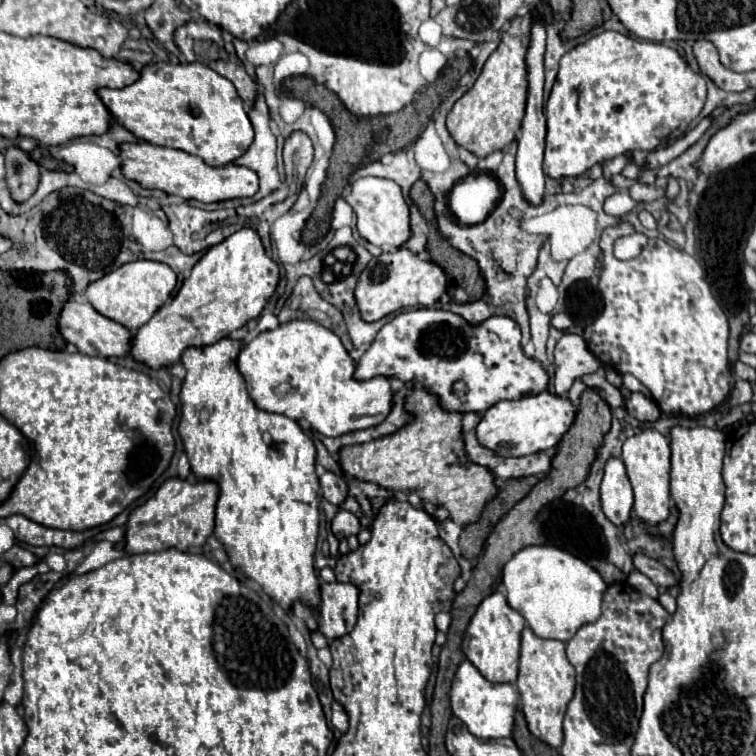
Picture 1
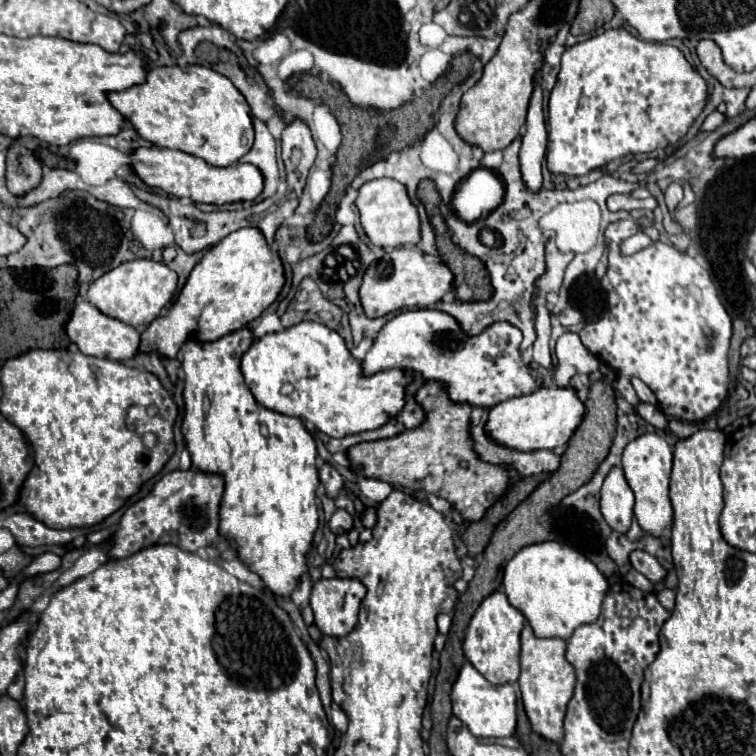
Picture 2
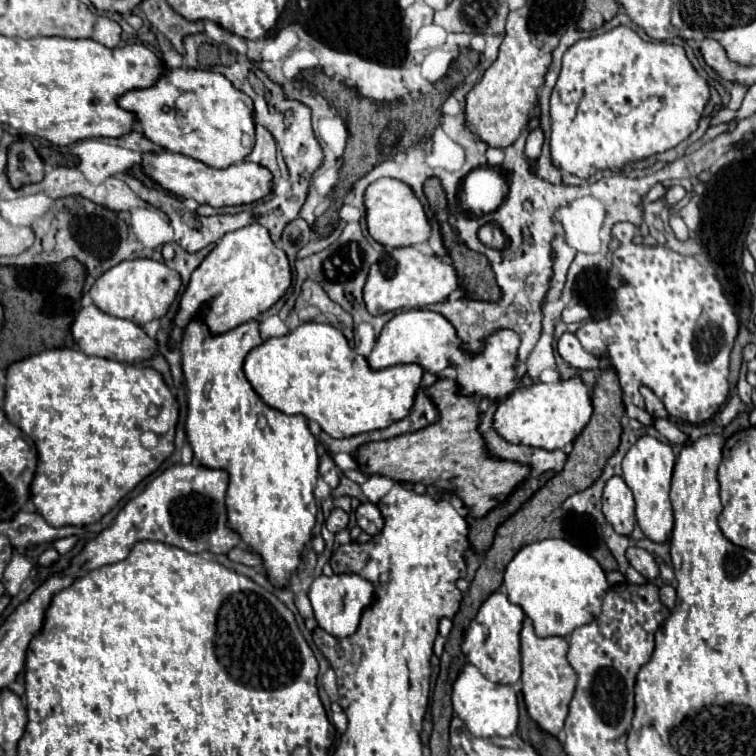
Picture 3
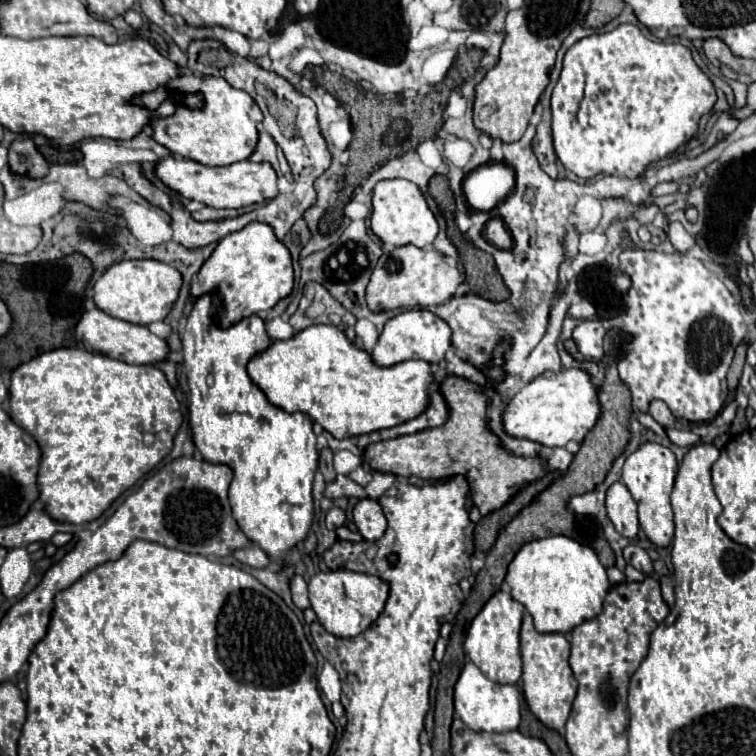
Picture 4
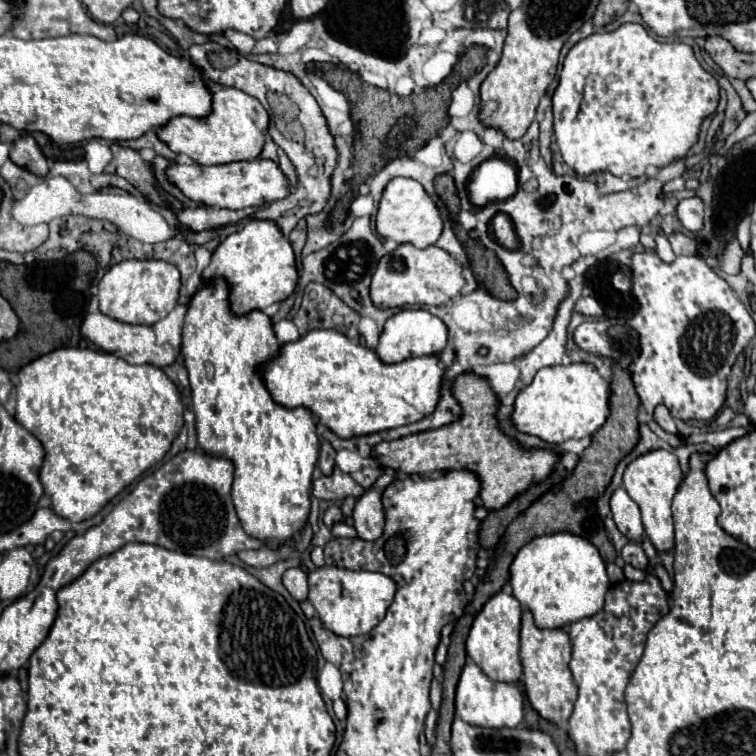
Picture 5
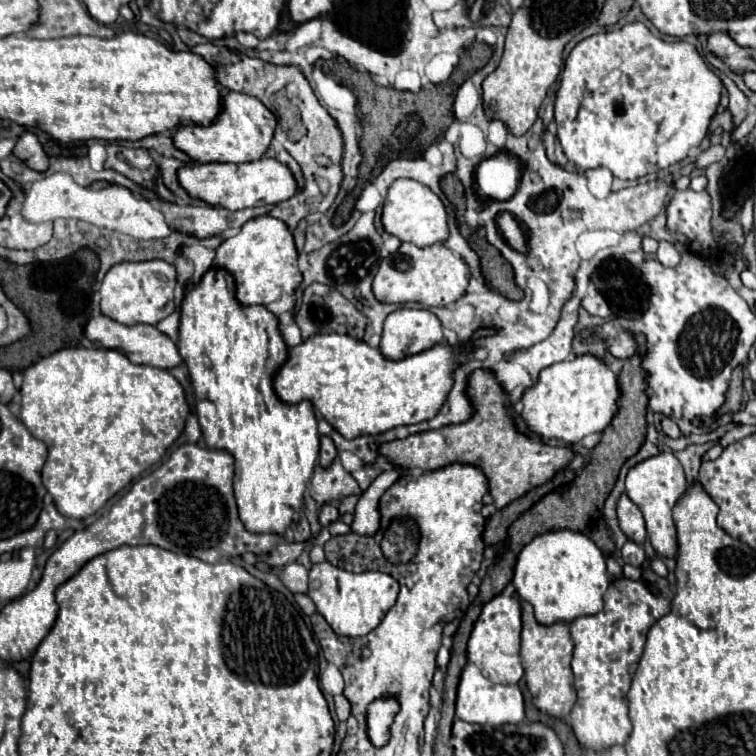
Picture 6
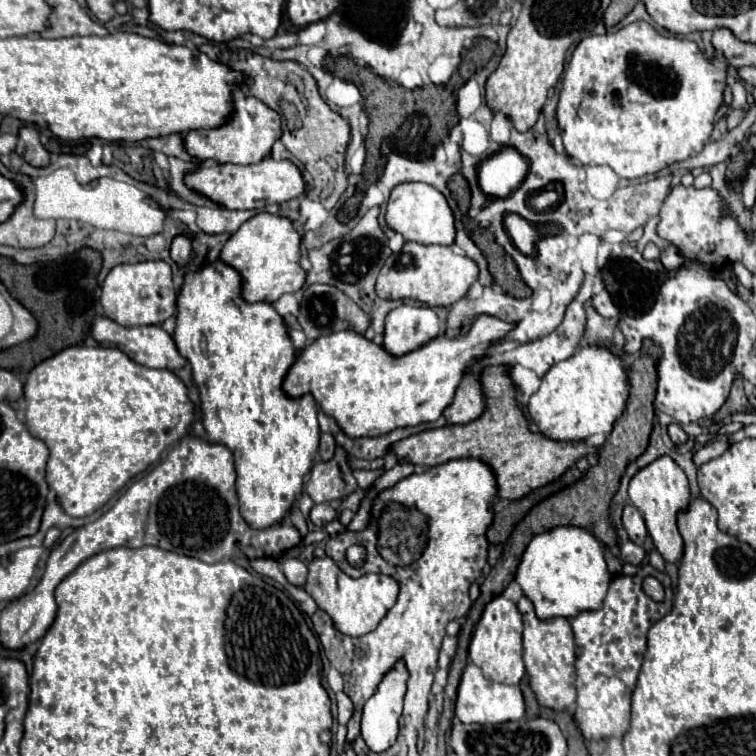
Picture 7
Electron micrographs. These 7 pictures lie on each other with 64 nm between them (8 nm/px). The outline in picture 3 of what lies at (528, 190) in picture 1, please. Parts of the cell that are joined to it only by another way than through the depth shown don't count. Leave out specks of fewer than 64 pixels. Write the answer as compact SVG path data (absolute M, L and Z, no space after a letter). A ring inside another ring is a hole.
M534 128L526 140L526 156L530 160L536 160L538 154L540 154L540 148L542 148L542 142L544 142L544 136L542 136L542 130L540 128Z

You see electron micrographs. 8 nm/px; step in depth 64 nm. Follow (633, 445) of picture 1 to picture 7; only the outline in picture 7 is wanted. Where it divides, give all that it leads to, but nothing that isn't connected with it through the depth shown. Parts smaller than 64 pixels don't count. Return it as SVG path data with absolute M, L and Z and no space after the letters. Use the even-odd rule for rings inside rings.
M662 456L662 458L654 460L652 464L642 468L632 478L628 496L630 496L630 502L644 514L648 532L654 540L656 550L662 554L662 558L666 562L678 562L684 552L684 540L680 536L676 518L680 512L684 512L690 506L690 500L692 500L688 480L686 480L686 474L682 472L682 468L670 456Z

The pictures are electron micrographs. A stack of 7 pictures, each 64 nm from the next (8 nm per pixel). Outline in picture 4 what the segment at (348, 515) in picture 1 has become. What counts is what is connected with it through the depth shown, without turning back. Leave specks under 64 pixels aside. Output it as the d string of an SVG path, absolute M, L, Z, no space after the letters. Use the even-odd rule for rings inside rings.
M332 506L332 508L326 512L326 528L328 528L328 530L336 530L338 526L344 524L344 520L346 520L344 510L340 510L340 508L336 508L336 506Z

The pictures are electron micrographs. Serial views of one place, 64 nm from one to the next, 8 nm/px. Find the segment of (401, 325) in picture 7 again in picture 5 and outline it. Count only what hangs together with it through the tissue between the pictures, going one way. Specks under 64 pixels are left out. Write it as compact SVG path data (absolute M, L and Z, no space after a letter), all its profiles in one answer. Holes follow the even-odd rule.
M406 308L386 320L382 336L380 336L380 344L376 346L376 354L380 356L382 362L394 364L412 356L438 354L446 346L446 340L448 340L448 330L446 330L446 324L438 316L422 308Z

